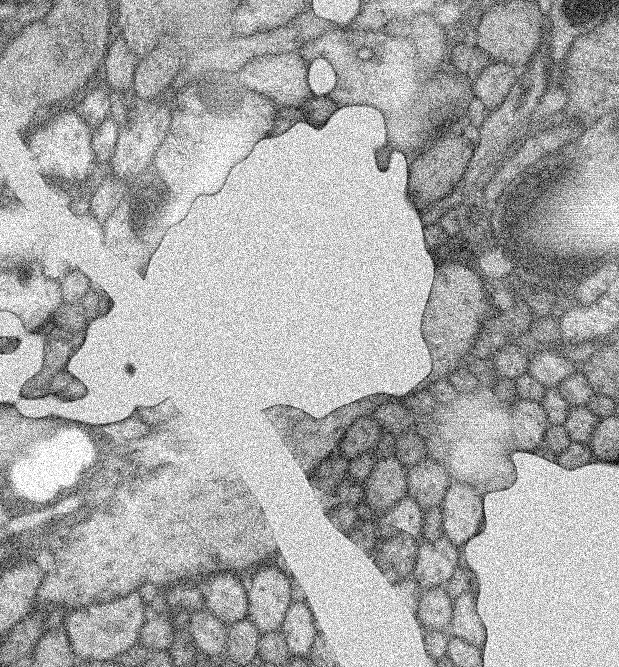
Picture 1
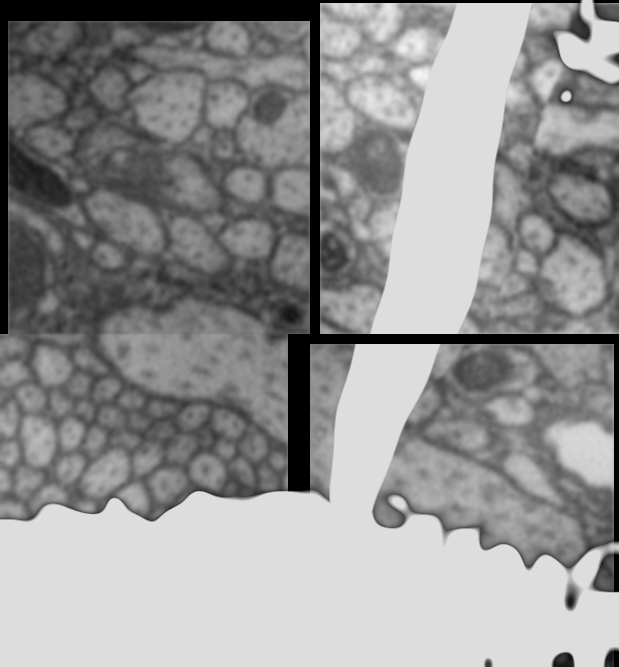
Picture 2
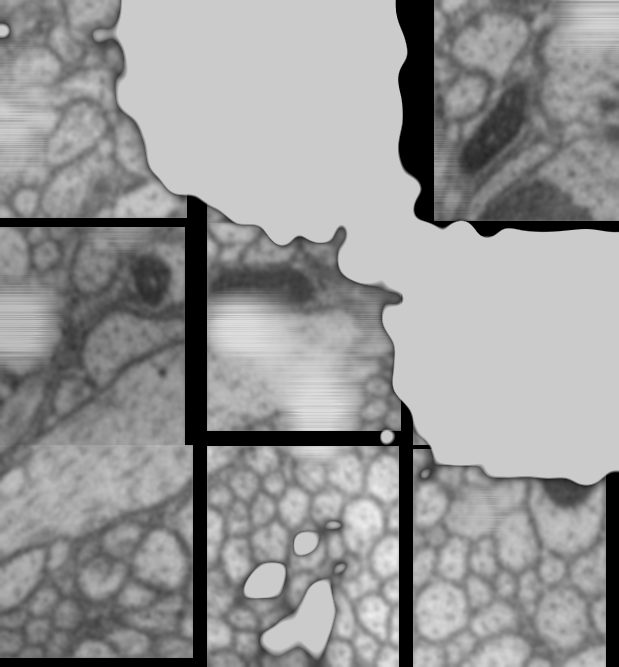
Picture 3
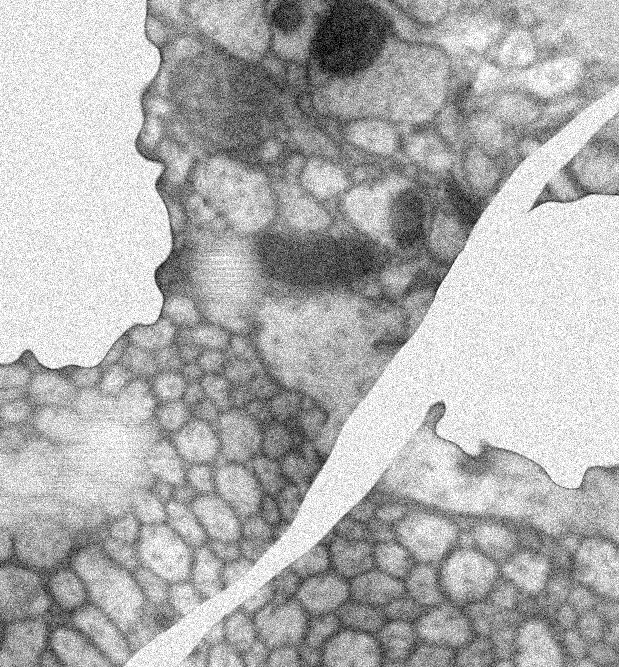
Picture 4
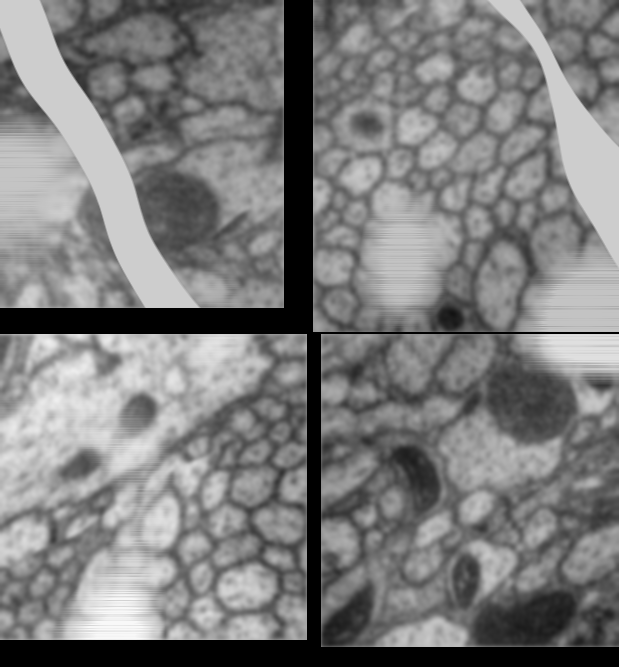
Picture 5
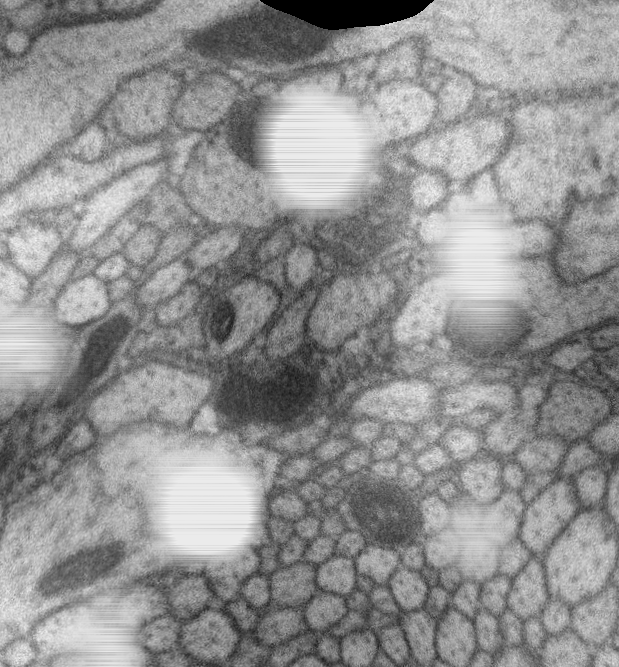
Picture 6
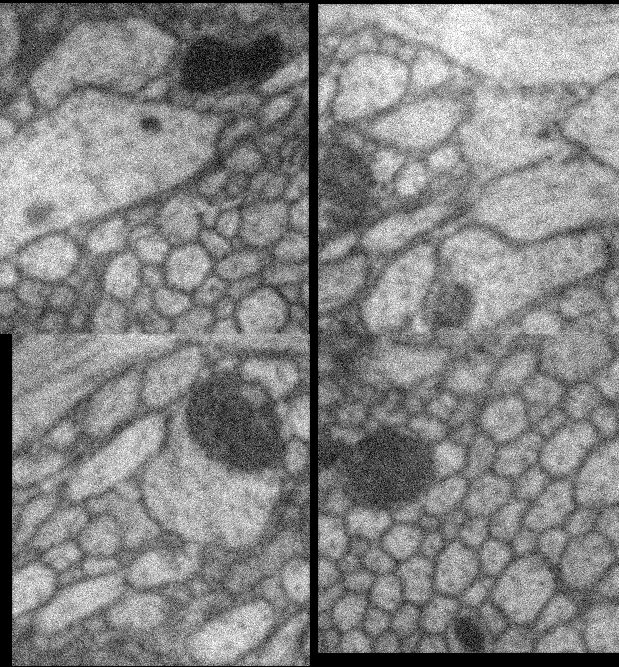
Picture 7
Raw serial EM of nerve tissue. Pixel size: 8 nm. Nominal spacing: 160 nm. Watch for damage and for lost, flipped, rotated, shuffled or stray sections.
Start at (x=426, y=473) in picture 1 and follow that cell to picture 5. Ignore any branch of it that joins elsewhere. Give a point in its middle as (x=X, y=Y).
(x=328, y=164)

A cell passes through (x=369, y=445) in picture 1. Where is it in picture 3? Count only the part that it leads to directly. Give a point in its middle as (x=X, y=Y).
(x=263, y=457)

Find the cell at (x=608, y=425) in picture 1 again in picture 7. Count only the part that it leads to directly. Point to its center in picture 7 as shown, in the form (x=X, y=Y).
(x=565, y=448)

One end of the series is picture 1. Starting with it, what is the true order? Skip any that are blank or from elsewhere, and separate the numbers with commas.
1, 2, 3, 4, 5, 6, 7

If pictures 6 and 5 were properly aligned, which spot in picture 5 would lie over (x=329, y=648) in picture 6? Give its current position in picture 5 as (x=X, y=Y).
(x=279, y=557)

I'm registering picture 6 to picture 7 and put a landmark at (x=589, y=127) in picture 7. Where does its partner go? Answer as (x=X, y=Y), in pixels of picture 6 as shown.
(x=606, y=146)

